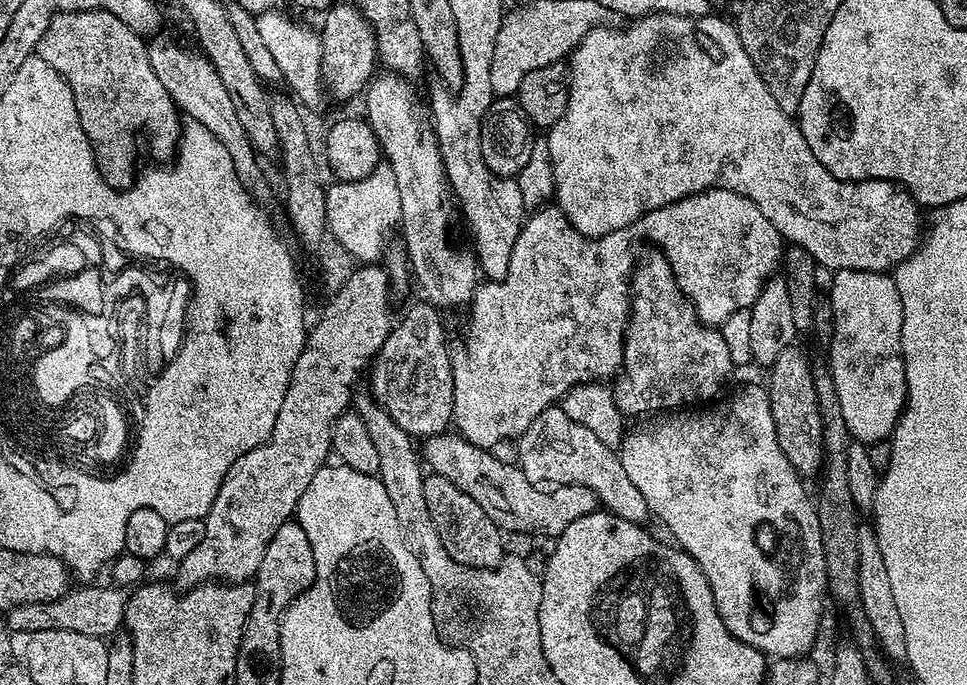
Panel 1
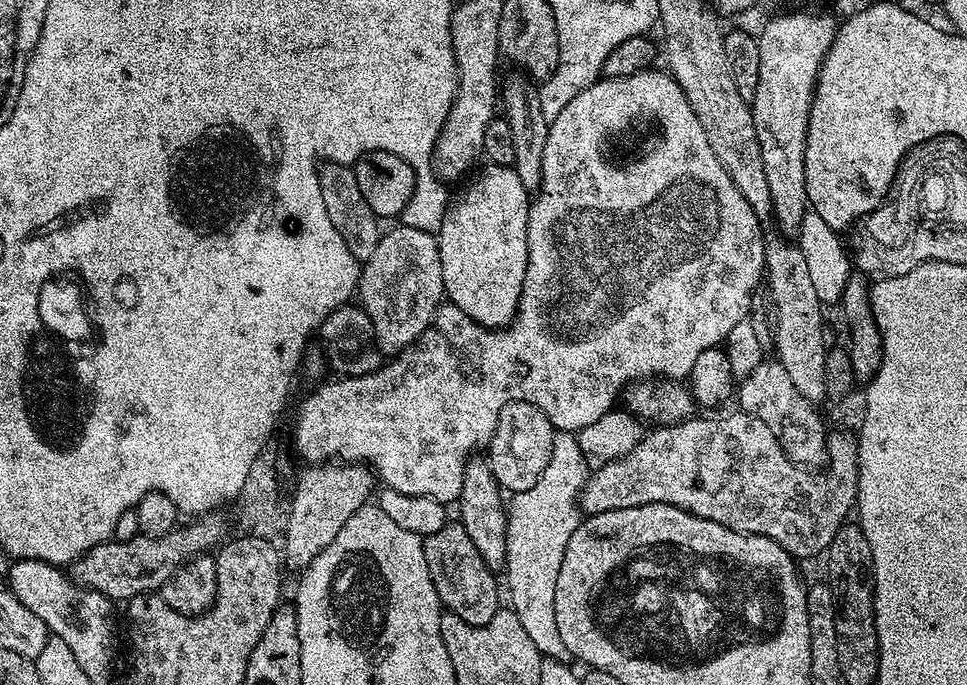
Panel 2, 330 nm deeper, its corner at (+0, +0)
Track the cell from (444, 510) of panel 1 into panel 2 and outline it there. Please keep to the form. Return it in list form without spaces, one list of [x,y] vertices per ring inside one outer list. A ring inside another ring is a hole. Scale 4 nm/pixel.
[[[449,522],[438,534],[423,537],[426,566],[436,587],[441,605],[447,611],[458,614],[463,622],[474,627],[486,626],[502,608],[502,592],[496,589],[493,569],[486,566],[478,546],[470,540],[470,534],[458,522]]]

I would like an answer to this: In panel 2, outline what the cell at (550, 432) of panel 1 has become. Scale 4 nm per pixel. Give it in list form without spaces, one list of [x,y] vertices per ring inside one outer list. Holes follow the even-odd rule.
[[[515,400],[501,410],[498,414],[498,426],[494,430],[494,438],[486,449],[486,459],[488,465],[492,467],[494,478],[505,493],[530,490],[530,486],[534,486],[534,482],[538,482],[538,478],[542,478],[542,474],[546,470],[546,462],[550,462],[550,450],[554,446],[555,437],[556,432],[552,423],[546,418],[544,411],[533,401]]]

